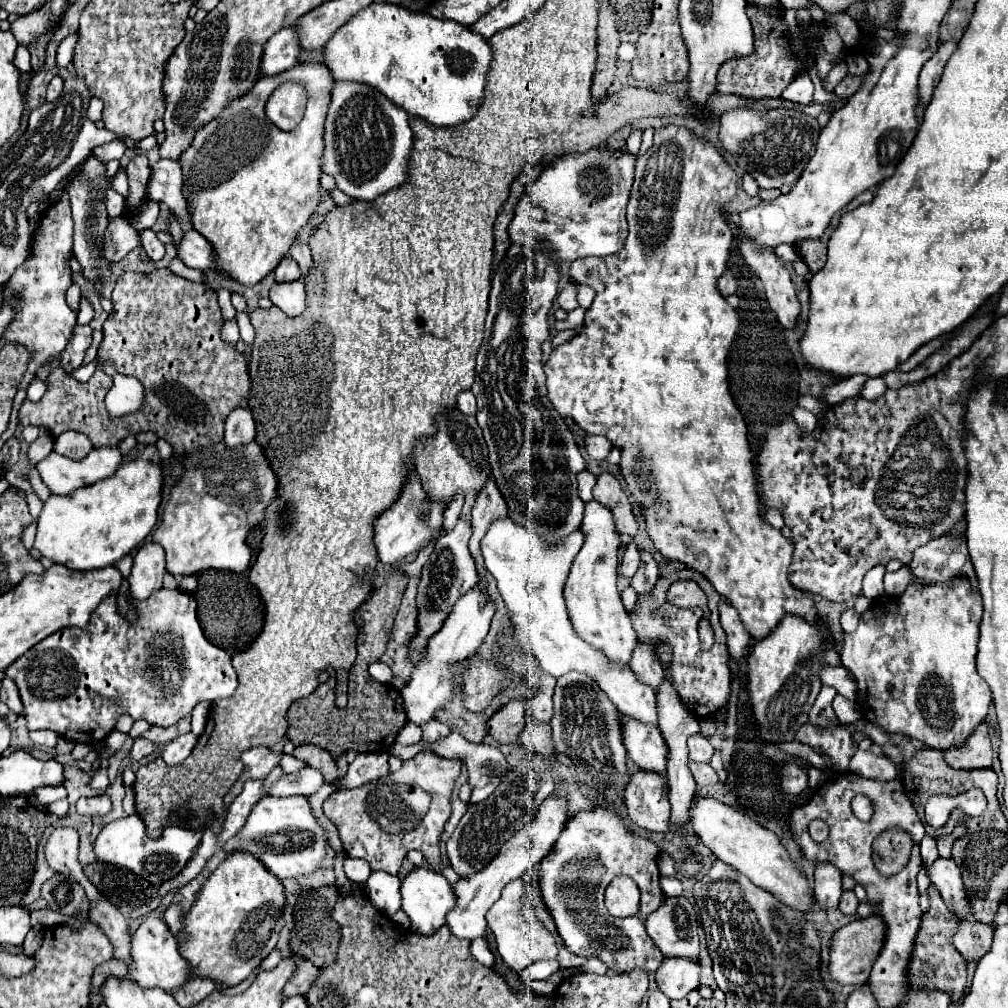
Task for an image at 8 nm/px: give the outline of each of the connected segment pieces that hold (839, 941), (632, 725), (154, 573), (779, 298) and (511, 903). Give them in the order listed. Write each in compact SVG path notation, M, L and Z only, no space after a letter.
M870 915L866 919L856 919L842 929L838 929L832 937L830 947L830 975L832 981L840 985L864 985L868 981L870 969L878 959L882 943L886 939L886 925L880 915Z
M620 715L622 721L622 741L626 743L628 757L646 771L666 771L668 749L662 733L652 723L638 723L630 715Z
M154 541L144 543L138 549L138 553L134 555L134 567L128 577L134 599L148 599L148 595L154 589L160 589L164 573L166 573L166 569L164 569L162 545L154 543Z
M748 239L742 241L740 251L746 257L748 265L756 271L760 281L764 283L766 301L768 301L770 311L776 315L776 319L780 321L782 327L794 329L801 312L801 305L798 303L794 283L790 281L788 269L784 269L780 265L780 261L772 253L772 249L758 251L758 249L754 249L754 245Z
M514 879L512 883L508 883L502 889L500 899L486 913L488 927L492 929L494 939L496 939L496 949L500 953L500 957L506 961L506 965L512 971L516 971L516 973L520 973L522 969L526 969L534 961L554 959L556 953L558 953L558 947L554 943L554 937L544 929L544 925L540 921L536 921L534 911L528 909L526 915L520 913L522 897L524 897L524 881L522 879Z

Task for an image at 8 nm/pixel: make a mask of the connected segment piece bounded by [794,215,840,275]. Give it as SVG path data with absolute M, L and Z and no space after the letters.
M834 215L834 219L830 221L830 227L826 229L826 235L822 235L822 239L804 239L802 243L794 245L798 255L808 263L812 275L826 265L826 243L838 225L838 219L840 219L840 215Z

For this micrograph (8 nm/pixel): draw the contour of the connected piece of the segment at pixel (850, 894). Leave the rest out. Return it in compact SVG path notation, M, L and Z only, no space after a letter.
M844 891L842 897L840 897L840 903L838 903L838 909L844 913L844 915L856 915L856 909L858 909L858 899L854 895L854 891Z

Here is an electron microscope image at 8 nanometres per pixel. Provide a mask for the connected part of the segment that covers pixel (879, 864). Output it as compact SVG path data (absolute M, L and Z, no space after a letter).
M902 829L882 831L872 845L874 865L883 876L899 873L908 863L912 849L912 839Z

